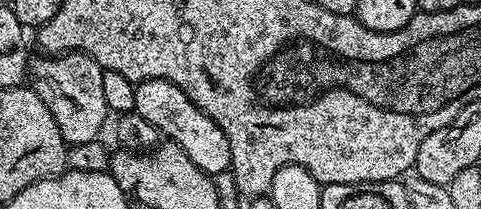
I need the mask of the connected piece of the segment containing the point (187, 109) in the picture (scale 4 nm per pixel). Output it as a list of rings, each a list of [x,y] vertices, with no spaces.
[[[151,78],[135,83],[135,87],[135,111],[149,121],[167,141],[182,148],[182,152],[186,152],[186,156],[190,156],[190,160],[202,168],[202,172],[221,176],[231,171],[230,140],[226,140],[226,132],[222,132],[222,128],[218,128],[218,124],[214,124],[214,120],[206,116],[206,112],[202,112],[202,108],[198,108],[198,104],[194,104],[186,92],[182,92],[182,88],[178,88],[178,84]]]

